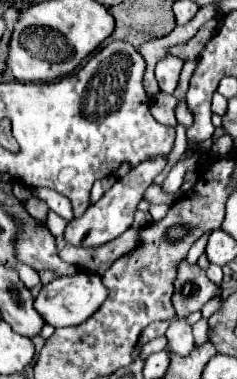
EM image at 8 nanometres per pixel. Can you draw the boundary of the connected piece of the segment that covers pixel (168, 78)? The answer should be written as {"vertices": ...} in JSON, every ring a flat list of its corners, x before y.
{"vertices":[[166,55,164,59,160,59,156,63,156,79,158,79,158,85,164,93,170,95,176,89,182,65,184,65,184,61,176,55]]}

